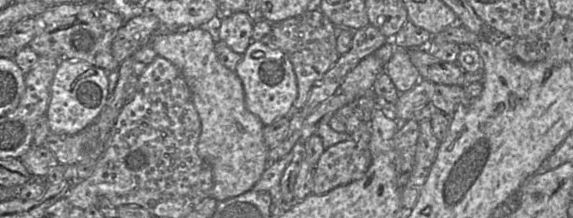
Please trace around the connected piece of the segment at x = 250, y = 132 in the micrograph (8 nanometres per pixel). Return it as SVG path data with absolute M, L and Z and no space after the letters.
M197 27L185 32L154 35L150 45L158 56L171 62L180 71L188 85L201 124L197 153L212 170L211 198L220 202L249 191L258 182L269 165L267 159L269 148L265 145L263 139L264 124L246 108L241 80L235 71L227 69L217 58L214 49L216 41L218 41L217 37L213 38L210 31Z

